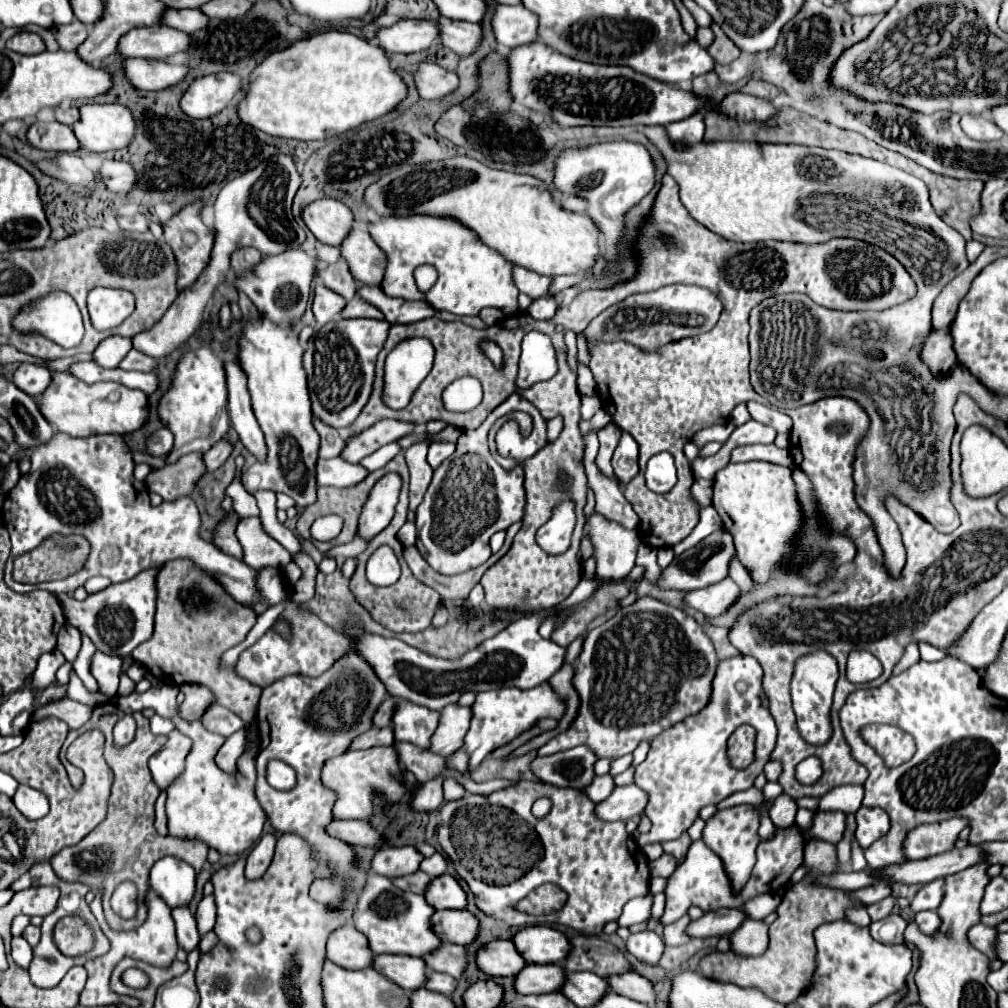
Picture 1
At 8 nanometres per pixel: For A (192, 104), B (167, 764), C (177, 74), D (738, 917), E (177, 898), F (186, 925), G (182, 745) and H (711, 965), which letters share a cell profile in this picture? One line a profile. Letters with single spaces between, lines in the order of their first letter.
A
B G
C
D
E
F
H

